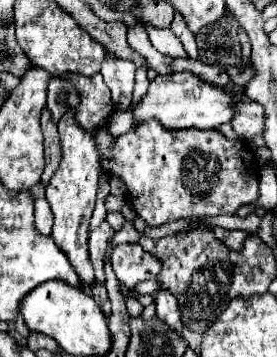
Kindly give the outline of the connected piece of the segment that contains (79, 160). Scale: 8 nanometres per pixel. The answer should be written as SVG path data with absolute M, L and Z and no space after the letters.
M68 113L58 121L58 131L60 131L60 145L62 145L62 161L58 171L52 175L50 183L46 185L46 199L54 213L52 239L66 253L78 277L88 289L94 283L94 269L88 259L88 223L90 223L94 203L96 203L96 193L98 193L100 155L96 149L94 135L74 121L74 113Z

